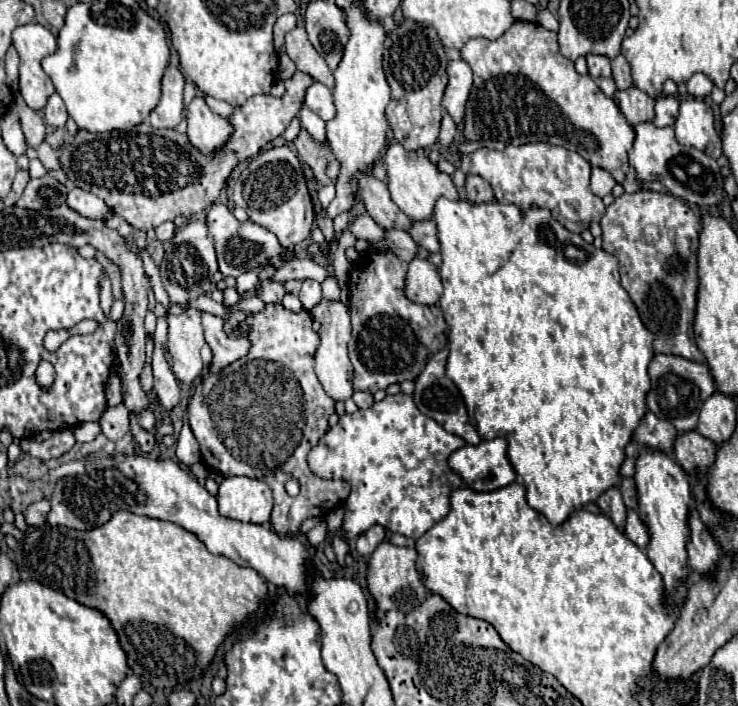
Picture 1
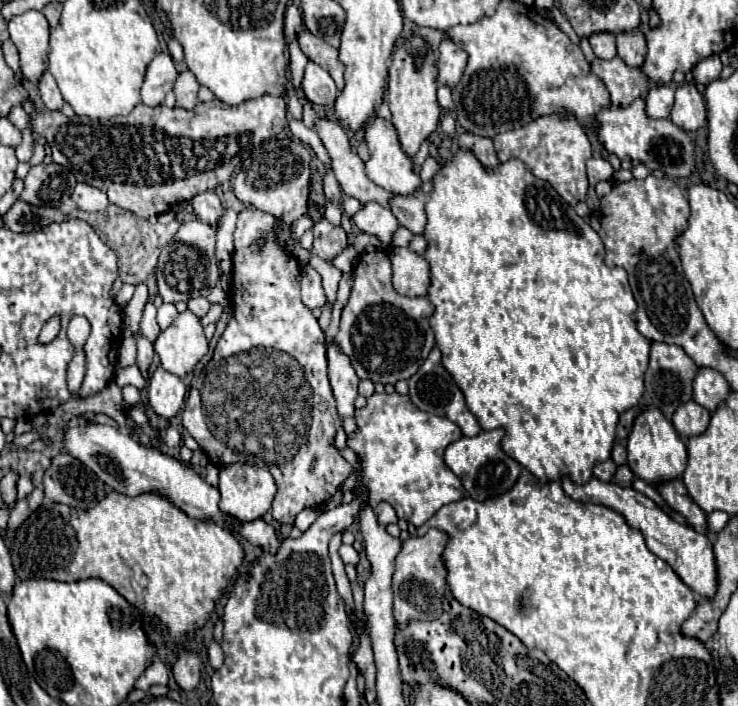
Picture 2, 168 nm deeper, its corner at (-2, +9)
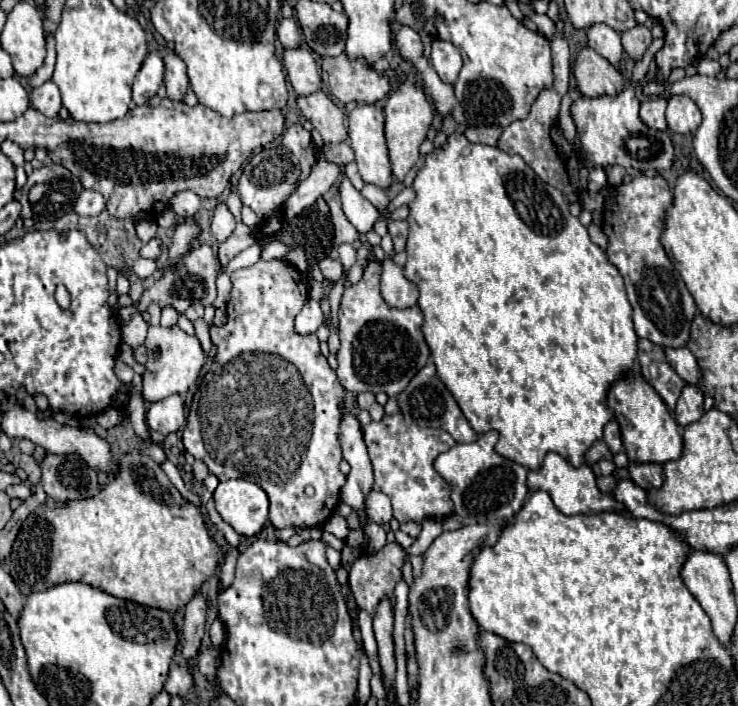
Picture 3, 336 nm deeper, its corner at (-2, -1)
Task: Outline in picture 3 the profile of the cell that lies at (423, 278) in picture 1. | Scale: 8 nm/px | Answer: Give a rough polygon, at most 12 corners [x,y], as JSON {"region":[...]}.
{"region":[[392,259],[382,263],[382,297],[390,307],[408,309],[418,289]]}

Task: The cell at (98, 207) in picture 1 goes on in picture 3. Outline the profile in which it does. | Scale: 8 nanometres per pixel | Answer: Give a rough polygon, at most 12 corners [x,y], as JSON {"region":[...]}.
{"region":[[82,191],[74,209],[78,215],[100,215],[106,201],[96,191]]}

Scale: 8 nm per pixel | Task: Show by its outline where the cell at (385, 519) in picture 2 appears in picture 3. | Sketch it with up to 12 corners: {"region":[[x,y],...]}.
{"region":[[372,489],[364,499],[366,521],[390,523],[388,495]]}

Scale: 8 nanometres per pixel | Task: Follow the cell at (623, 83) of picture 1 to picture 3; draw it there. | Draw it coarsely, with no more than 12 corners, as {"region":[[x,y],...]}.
{"region":[[646,25],[622,33],[624,51],[634,61],[652,43]]}

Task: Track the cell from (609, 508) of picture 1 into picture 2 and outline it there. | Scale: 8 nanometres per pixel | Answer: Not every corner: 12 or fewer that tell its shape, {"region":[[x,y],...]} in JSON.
{"region":[[612,461],[598,463],[594,467],[594,477],[612,481],[616,465]]}

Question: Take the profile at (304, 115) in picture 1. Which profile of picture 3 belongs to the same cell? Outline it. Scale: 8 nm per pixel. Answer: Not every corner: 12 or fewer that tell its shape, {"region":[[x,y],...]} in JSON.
{"region":[[282,17],[276,35],[284,47],[298,47],[302,37],[294,17]]}

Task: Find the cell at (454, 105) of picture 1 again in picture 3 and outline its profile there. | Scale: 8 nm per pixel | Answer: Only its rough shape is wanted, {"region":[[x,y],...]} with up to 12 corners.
{"region":[[434,37],[430,61],[442,81],[454,83],[462,57]]}

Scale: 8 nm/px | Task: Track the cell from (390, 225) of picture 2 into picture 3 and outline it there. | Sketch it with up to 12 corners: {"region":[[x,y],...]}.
{"region":[[345,175],[342,209],[358,233],[372,231],[378,209]]}

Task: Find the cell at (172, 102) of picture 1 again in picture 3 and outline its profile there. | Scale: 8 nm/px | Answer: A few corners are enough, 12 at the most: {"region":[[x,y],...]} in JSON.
{"region":[[148,53],[132,83],[136,105],[154,97],[164,75],[162,57]]}

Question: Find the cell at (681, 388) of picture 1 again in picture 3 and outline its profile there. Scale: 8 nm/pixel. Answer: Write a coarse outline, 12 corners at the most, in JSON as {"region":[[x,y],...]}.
{"region":[[638,339],[642,377],[674,411],[684,381],[662,347]]}

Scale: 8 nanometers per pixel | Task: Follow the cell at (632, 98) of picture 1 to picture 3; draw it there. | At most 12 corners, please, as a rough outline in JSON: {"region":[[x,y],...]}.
{"region":[[590,47],[576,53],[572,75],[580,93],[614,95],[624,75]]}

